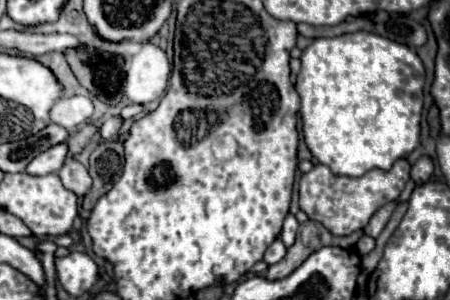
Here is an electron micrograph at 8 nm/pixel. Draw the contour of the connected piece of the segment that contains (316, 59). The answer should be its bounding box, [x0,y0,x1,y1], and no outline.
[295,31,425,177]

